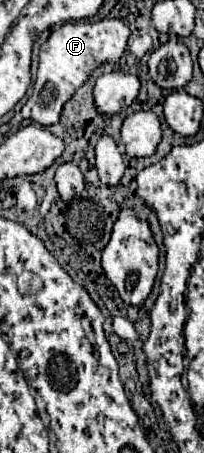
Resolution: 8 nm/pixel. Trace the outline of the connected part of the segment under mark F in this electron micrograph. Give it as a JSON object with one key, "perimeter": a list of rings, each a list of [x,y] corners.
{"perimeter":[[[102,19],[94,23],[64,23],[40,45],[40,63],[38,75],[34,83],[34,93],[16,115],[22,119],[32,119],[40,125],[58,123],[64,103],[74,95],[74,91],[90,77],[90,73],[102,63],[120,61],[126,43],[130,37],[130,29],[120,19]]]}

